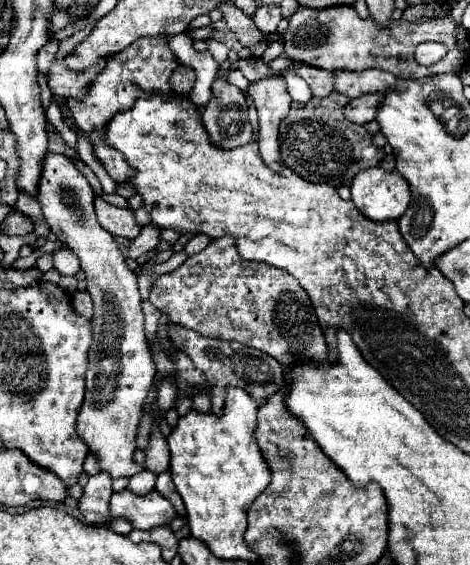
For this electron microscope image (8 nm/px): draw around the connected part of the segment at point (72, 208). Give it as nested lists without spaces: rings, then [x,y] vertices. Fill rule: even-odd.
[[[53,151],[45,153],[37,185],[37,201],[51,231],[57,233],[57,237],[79,257],[81,269],[87,275],[87,291],[95,305],[95,341],[89,351],[89,369],[85,373],[87,389],[77,417],[77,435],[97,459],[99,471],[107,471],[113,479],[131,477],[143,471],[143,465],[135,463],[133,455],[137,449],[135,441],[143,417],[143,405],[157,371],[143,331],[145,317],[141,311],[137,277],[125,265],[125,257],[113,241],[113,235],[97,223],[89,181],[65,155]]]

